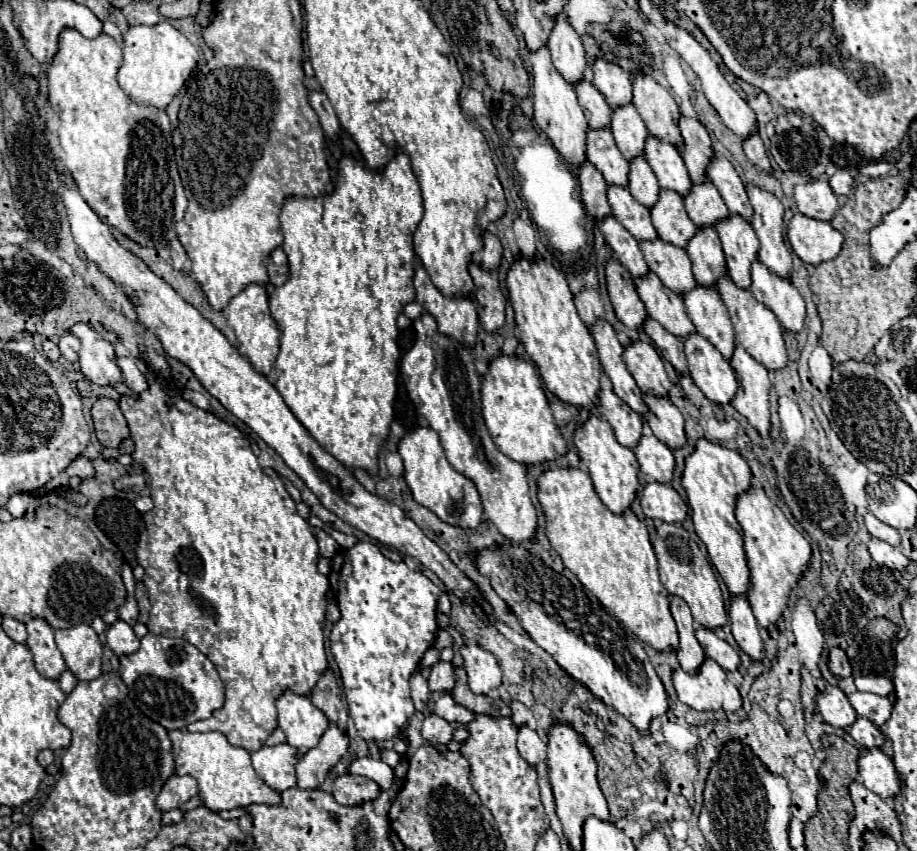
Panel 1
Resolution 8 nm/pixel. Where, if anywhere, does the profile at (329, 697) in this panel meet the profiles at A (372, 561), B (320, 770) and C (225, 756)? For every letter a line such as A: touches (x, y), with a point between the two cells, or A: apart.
A: touches (345, 700)
B: touches (337, 725)
C: apart

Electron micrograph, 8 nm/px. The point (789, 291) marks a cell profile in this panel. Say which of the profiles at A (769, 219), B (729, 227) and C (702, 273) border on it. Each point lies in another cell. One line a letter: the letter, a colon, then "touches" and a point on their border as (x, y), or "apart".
A: touches (771, 270)
B: touches (750, 272)
C: apart

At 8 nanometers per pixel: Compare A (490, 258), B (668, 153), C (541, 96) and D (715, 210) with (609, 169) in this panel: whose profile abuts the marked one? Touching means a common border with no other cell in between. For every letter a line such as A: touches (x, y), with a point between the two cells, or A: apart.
A: apart
B: apart
C: touches (585, 143)
D: apart

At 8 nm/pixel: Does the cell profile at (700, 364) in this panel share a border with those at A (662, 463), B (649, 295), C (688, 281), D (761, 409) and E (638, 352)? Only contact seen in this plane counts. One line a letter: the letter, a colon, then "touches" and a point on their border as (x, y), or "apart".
A: apart
B: touches (688, 334)
C: apart
D: touches (735, 379)
E: apart

